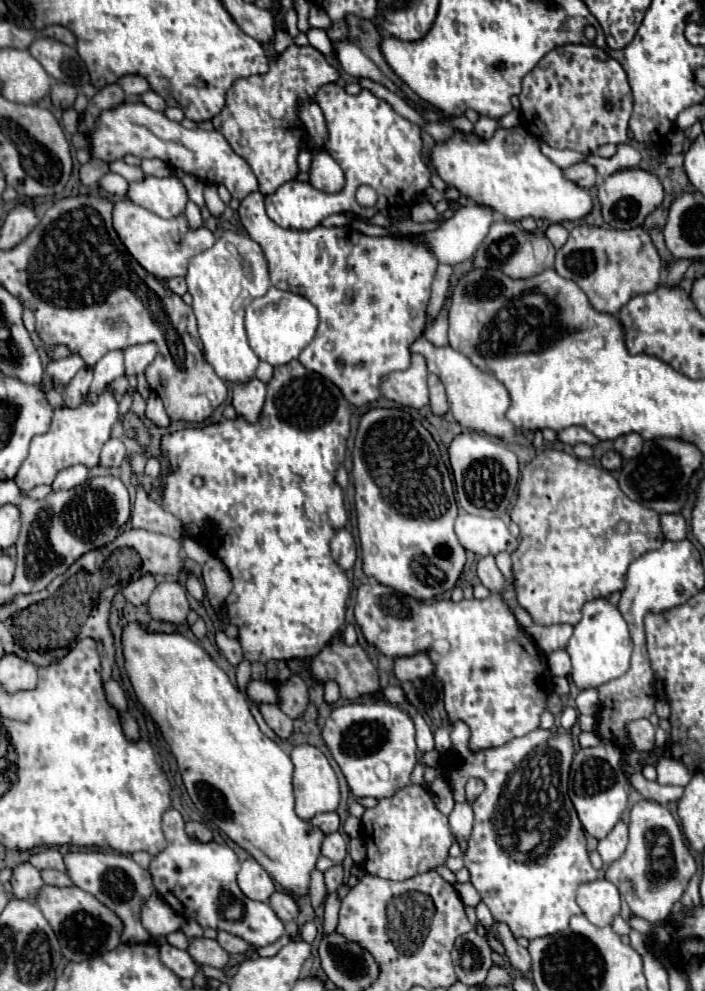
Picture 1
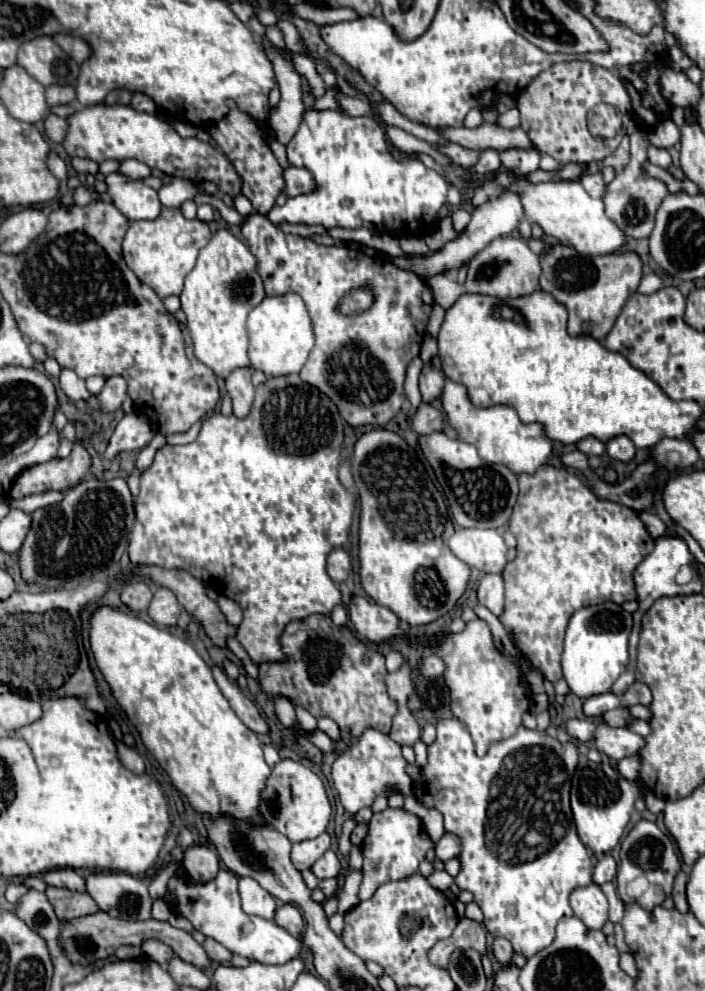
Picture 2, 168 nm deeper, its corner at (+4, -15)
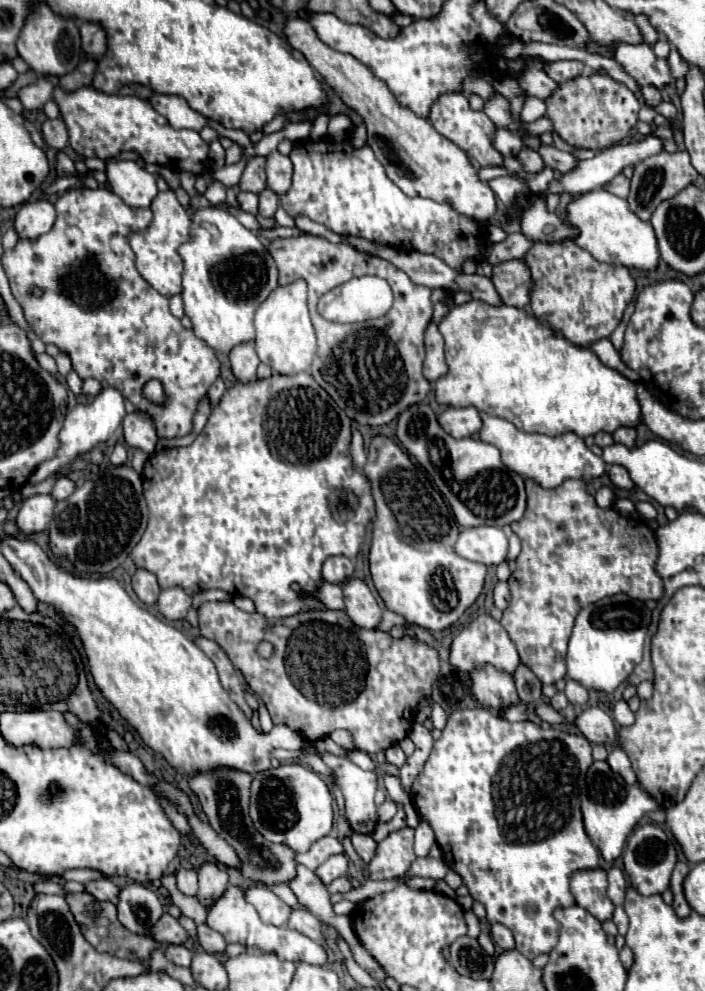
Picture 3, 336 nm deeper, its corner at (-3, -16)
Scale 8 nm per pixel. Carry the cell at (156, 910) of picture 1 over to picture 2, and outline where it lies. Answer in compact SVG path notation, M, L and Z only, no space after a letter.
M159 939L143 941L143 945L141 945L141 953L143 953L143 957L147 957L147 959L153 959L153 961L161 963L161 967L165 967L165 965L167 965L167 961L173 957L171 947L169 947L169 945L165 945L165 943L163 943L163 941L159 941Z

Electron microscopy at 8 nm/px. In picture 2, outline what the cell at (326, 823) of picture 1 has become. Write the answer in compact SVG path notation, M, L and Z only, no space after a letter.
M323 833L315 839L307 839L307 841L297 841L293 843L293 851L291 851L291 863L295 865L297 871L307 871L327 849L331 847L331 837L329 833Z

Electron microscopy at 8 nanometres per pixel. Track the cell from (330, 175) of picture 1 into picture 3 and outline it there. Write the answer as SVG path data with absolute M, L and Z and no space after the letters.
M278 150L266 156L266 180L268 188L272 188L278 196L288 192L292 182L292 162L288 156L282 156Z

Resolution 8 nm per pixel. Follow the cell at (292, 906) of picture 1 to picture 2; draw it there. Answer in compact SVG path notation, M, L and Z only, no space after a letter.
M281 905L275 911L275 923L289 931L293 937L301 937L305 931L305 919L295 905Z

